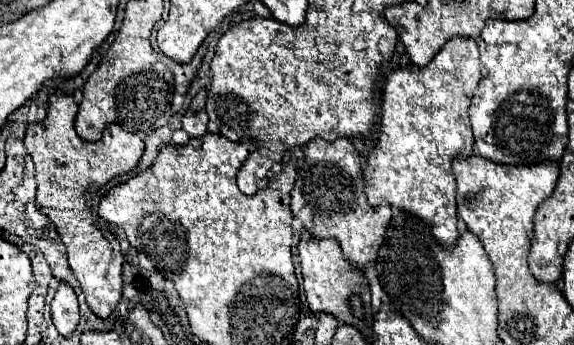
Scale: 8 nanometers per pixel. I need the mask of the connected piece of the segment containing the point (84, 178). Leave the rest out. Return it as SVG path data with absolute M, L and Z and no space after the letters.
M50 94L48 114L42 122L28 124L24 146L36 166L36 184L38 184L36 204L56 224L56 230L68 250L70 270L76 276L76 280L80 282L88 306L92 308L92 312L96 316L108 318L112 314L112 310L118 306L120 296L122 296L122 260L124 258L122 258L116 236L110 230L104 230L96 224L96 214L92 210L92 198L100 190L100 186L104 186L112 176L128 174L130 170L136 168L136 164L140 162L140 156L144 154L144 142L136 134L126 132L118 124L108 124L106 134L102 134L102 138L98 142L82 142L82 138L77 135L74 126L77 111L78 106L72 95Z

